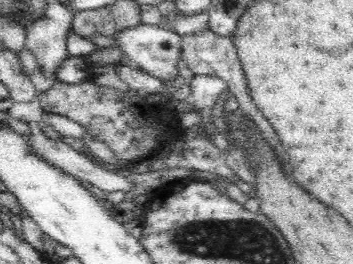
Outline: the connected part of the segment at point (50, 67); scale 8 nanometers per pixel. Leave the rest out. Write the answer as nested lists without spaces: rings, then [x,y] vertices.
[[[39,18],[26,28],[25,48],[31,50],[49,76],[55,76],[60,64],[70,55],[67,51],[67,29],[53,18]]]

